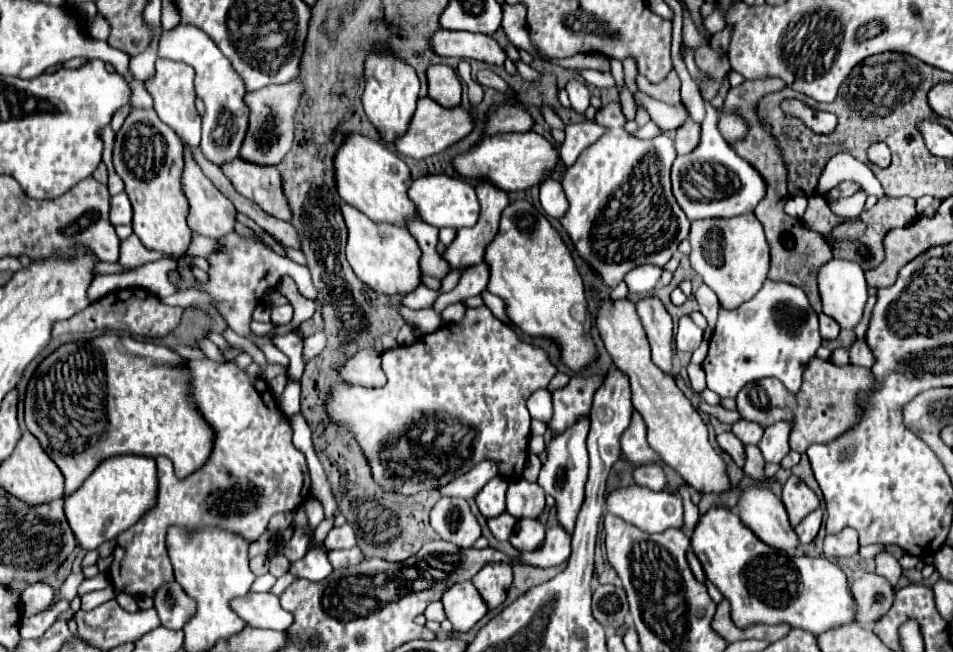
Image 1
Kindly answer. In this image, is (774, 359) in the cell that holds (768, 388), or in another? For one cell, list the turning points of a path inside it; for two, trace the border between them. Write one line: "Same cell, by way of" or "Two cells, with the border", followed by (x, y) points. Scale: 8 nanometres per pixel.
Two cells, with the border (741, 391), (741, 388), (745, 387), (748, 383), (765, 378), (776, 378), (788, 388), (788, 391), (796, 392)

